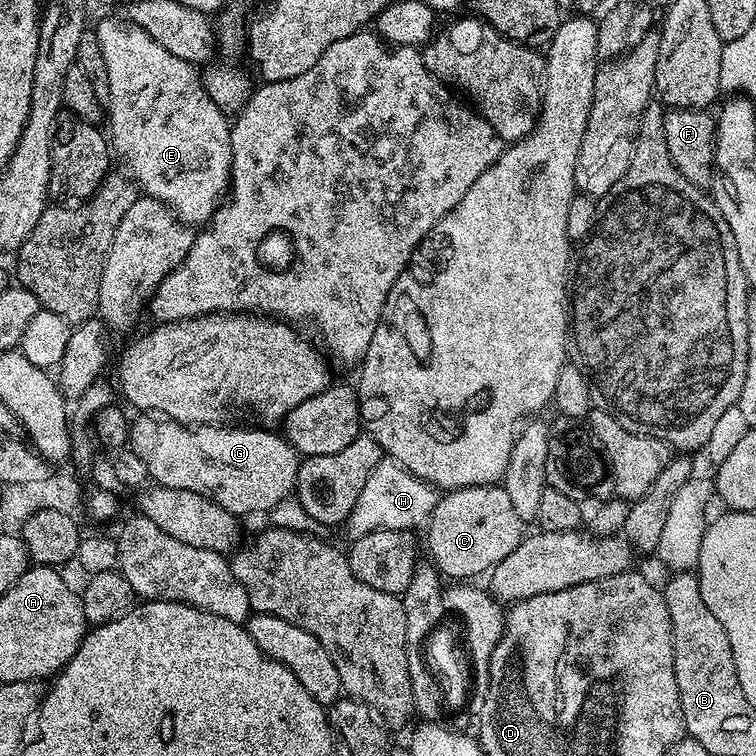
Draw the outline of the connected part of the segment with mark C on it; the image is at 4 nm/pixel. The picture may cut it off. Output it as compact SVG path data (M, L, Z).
M483 484L482 486L470 486L469 488L453 488L451 490L445 491L443 495L437 499L434 510L431 516L428 517L428 523L426 525L426 531L428 531L428 548L426 544L426 552L432 555L431 563L434 565L437 572L443 574L445 577L451 578L456 582L468 582L473 578L472 576L480 576L483 574L491 573L492 568L498 562L502 562L502 558L506 558L506 554L510 554L512 551L518 547L521 540L524 539L526 535L526 524L525 521L518 518L517 512L514 510L514 506L510 503L510 494L506 494L506 490L502 486L497 486L494 484Z

